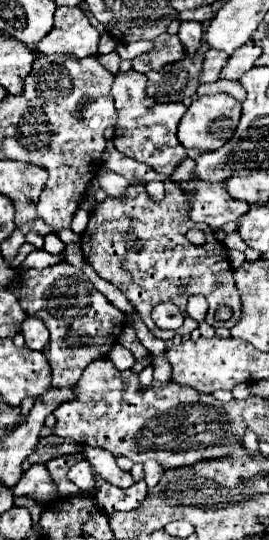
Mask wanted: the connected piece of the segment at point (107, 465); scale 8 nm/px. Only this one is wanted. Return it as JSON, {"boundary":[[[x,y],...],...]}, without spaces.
{"boundary":[[[84,448],[82,454],[86,456],[86,460],[94,466],[94,472],[106,480],[106,482],[112,482],[114,486],[118,484],[120,488],[126,488],[130,486],[134,480],[128,472],[120,470],[118,464],[116,464],[116,458],[110,454],[110,452],[104,452],[100,448]]]}

